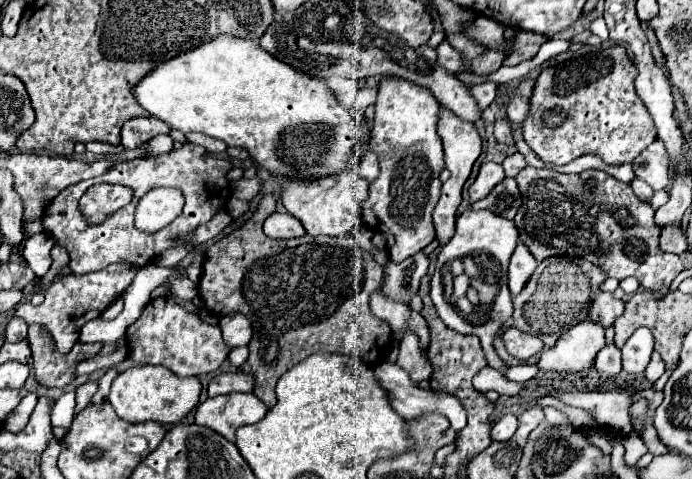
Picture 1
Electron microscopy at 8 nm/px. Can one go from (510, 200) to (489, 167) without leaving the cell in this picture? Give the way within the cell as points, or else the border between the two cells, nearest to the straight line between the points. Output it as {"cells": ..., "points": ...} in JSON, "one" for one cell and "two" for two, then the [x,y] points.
{"cells":"two","points":[[471,203],[488,196],[492,188],[502,182],[505,177]]}

